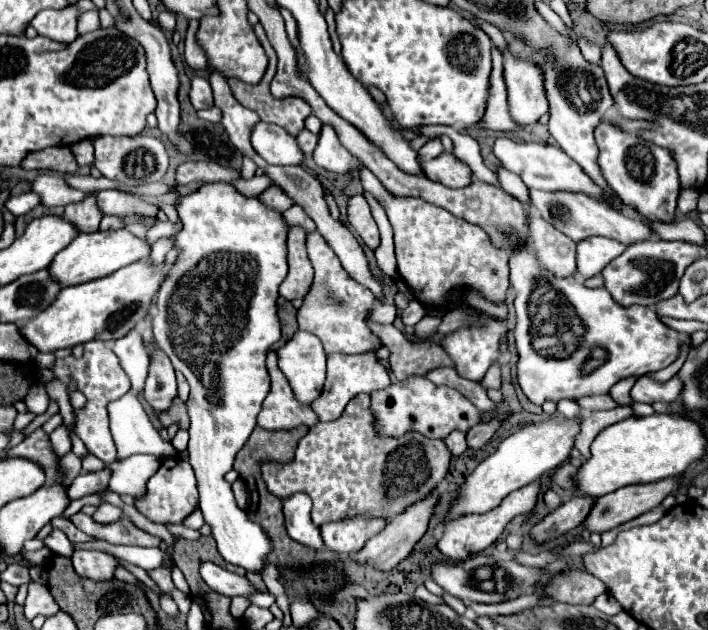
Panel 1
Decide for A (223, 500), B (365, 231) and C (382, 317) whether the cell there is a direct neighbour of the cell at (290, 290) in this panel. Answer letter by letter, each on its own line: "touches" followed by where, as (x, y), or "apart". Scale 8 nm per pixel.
A: touches (287, 262)
B: apart
C: apart

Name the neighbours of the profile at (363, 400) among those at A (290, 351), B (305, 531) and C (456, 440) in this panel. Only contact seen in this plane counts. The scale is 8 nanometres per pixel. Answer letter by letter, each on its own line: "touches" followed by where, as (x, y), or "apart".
A: apart
B: touches (311, 501)
C: touches (448, 447)

